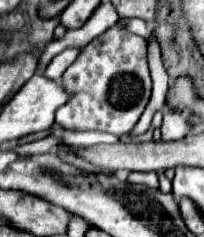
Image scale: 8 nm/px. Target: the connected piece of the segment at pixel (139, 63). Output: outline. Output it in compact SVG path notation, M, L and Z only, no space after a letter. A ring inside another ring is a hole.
M112 26L82 48L78 60L64 72L62 88L70 92L70 100L56 112L56 122L62 128L74 132L98 130L114 136L128 134L142 116L152 93L146 40L126 32L122 26Z

